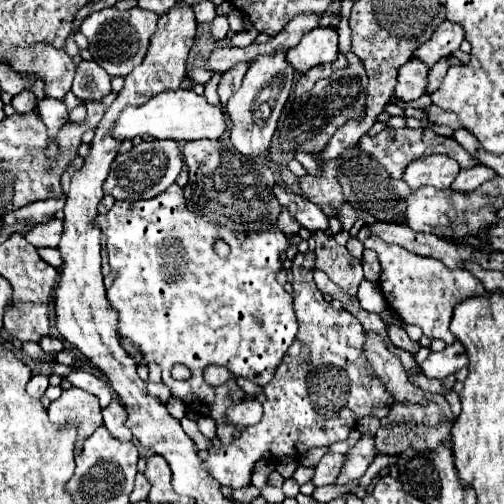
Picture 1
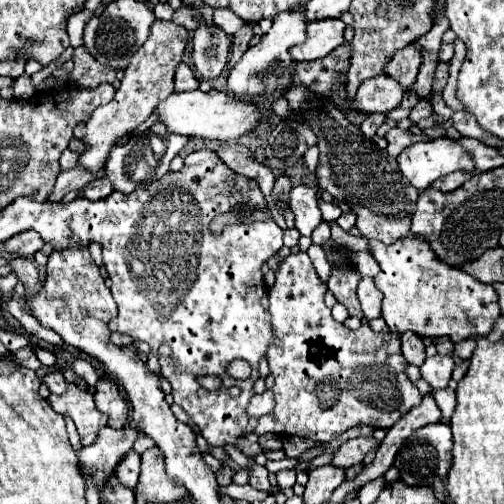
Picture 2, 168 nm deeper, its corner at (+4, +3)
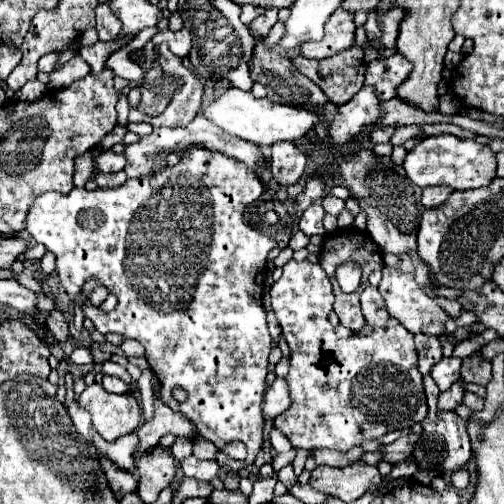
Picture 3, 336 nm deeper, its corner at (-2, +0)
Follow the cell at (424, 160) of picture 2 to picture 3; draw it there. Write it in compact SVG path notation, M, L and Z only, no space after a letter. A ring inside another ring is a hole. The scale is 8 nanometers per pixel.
M440 134L424 138L414 152L408 152L404 158L404 170L408 178L420 188L426 186L452 186L454 190L470 190L488 186L496 176L494 152L486 144L474 140L462 140L452 134Z

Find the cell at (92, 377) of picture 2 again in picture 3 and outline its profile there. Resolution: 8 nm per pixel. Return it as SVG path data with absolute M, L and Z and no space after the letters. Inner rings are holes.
M110 360L108 361L109 362L103 363L103 373L106 375L110 375L110 376L114 375L119 378L122 378L122 380L124 380L124 382L126 382L126 384L128 384L128 386L130 386L132 390L134 390L134 386L136 386L136 382L134 382L134 380L130 378L130 374L126 372L126 368L124 368L118 363L110 362Z

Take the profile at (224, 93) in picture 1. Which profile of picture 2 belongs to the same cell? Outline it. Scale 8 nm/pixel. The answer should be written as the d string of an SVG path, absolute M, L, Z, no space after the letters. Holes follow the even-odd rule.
M248 23L248 25L244 25L240 31L236 31L236 33L234 33L234 39L232 39L232 57L230 57L230 65L234 65L234 63L242 57L242 53L246 53L248 43L250 43L250 39L254 37L252 25L254 25L254 23Z

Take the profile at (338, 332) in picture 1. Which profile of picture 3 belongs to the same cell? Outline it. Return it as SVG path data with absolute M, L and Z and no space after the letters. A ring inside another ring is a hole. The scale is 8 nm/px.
M290 260L282 268L282 278L272 284L272 310L280 322L284 340L290 348L290 372L286 376L290 388L290 408L274 420L274 426L282 430L294 448L318 450L330 448L348 452L364 440L374 440L390 430L412 428L420 424L426 414L426 396L422 388L422 374L418 372L418 356L414 348L414 334L410 334L396 318L392 318L386 310L386 304L376 286L366 286L360 302L362 314L366 322L374 326L372 336L364 338L338 338L332 324L328 322L328 314L332 312L334 292L330 278L322 270L320 264L312 264L308 260L296 262Z

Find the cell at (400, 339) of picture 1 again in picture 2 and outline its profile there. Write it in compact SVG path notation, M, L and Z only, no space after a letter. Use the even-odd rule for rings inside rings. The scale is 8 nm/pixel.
M406 331L402 333L402 351L404 351L404 357L408 363L412 365L422 365L424 359L426 359L426 345L424 341L412 333L412 331Z

